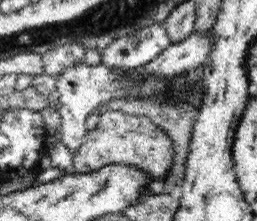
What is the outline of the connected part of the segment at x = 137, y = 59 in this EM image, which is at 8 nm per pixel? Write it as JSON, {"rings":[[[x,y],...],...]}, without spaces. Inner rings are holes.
{"rings":[[[164,24],[146,27],[137,33],[114,39],[101,52],[101,62],[104,67],[114,71],[136,69],[154,60],[170,45]]]}

